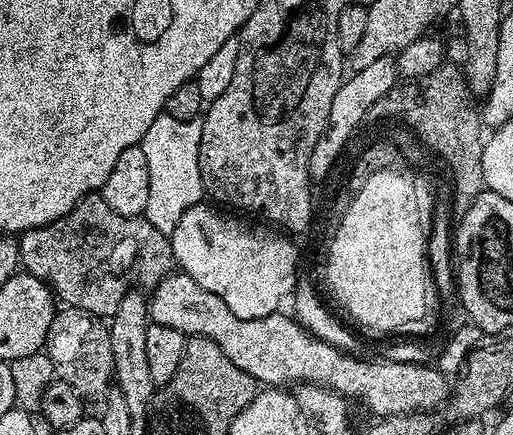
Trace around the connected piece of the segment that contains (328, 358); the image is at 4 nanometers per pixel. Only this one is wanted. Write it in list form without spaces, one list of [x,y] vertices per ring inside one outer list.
[[[183,273],[167,275],[150,291],[150,319],[155,326],[178,329],[185,337],[201,335],[214,341],[214,345],[218,345],[218,349],[222,349],[222,353],[226,353],[226,357],[230,357],[230,361],[234,361],[242,373],[250,373],[257,384],[280,389],[288,385],[284,383],[317,383],[344,396],[345,400],[357,399],[376,417],[431,412],[439,403],[448,403],[449,376],[435,366],[391,361],[367,363],[355,354],[340,351],[334,345],[320,340],[291,314],[284,314],[257,319],[238,317],[230,313],[230,305],[226,305],[222,297],[210,293],[210,289],[202,289],[194,277]]]

